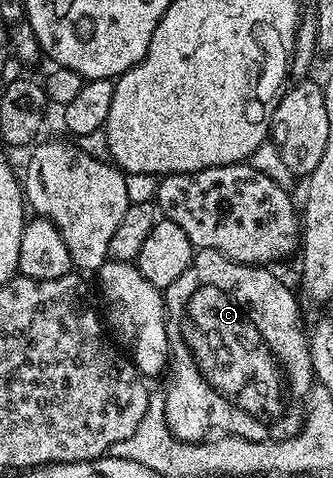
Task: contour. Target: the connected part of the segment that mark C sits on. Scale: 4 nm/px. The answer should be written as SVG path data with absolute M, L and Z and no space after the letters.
M197 249L186 272L163 291L168 320L167 369L170 374L172 370L172 379L162 397L166 424L180 442L202 442L213 432L261 442L282 440L300 431L302 403L314 389L308 339L305 327L300 327L300 306L291 288L268 270L235 262L217 250Z

